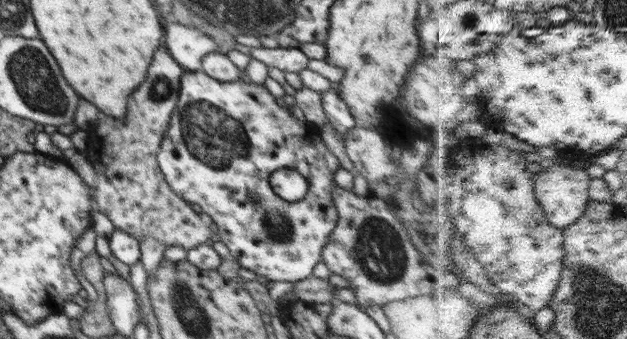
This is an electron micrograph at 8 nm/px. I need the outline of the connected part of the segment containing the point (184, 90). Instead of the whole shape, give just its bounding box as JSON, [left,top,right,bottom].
[157,69,342,282]

